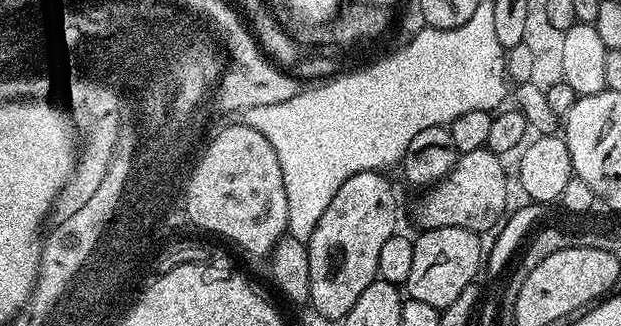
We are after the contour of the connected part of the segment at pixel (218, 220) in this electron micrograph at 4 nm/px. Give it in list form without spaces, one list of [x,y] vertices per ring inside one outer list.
[[[244,121],[223,128],[206,145],[205,152],[201,151],[196,156],[184,187],[184,214],[188,222],[193,222],[195,226],[202,227],[213,235],[222,235],[223,238],[238,243],[249,255],[268,256],[273,246],[288,232],[287,189],[283,185],[283,169],[279,169],[277,151],[269,138]]]

